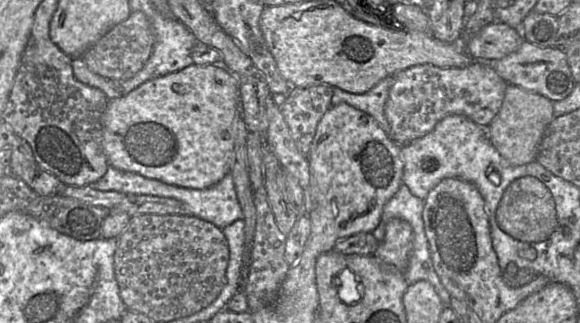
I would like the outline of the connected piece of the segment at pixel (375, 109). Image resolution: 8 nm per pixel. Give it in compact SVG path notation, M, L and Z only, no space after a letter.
M394 75L388 76L363 94L353 94L340 88L333 88L331 106L346 103L368 114L373 117L378 125L389 135L390 127L384 115L384 106L393 80Z

